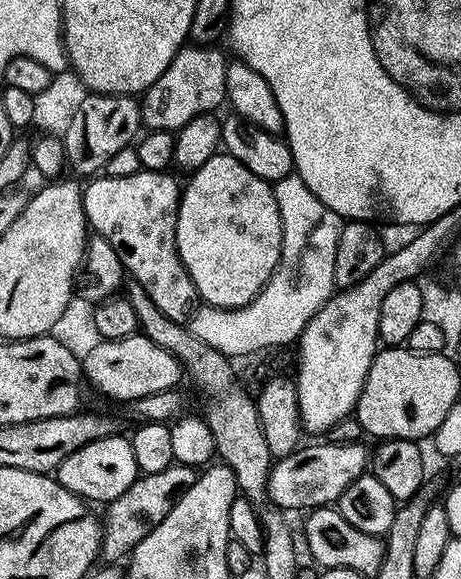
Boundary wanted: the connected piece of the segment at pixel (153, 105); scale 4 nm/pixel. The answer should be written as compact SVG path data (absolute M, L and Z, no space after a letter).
M187 45L172 57L168 69L160 73L160 77L141 96L142 125L146 131L173 131L177 133L188 125L193 118L217 112L217 107L227 102L225 91L225 71L228 55L214 45Z

